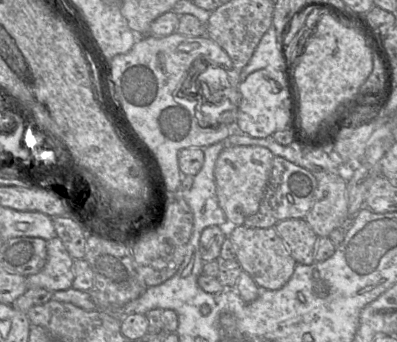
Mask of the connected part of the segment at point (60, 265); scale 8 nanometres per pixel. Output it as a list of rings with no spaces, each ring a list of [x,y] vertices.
[[[59,237],[47,241],[47,262],[37,274],[26,277],[28,289],[43,288],[49,291],[66,290],[74,280],[74,259]]]

